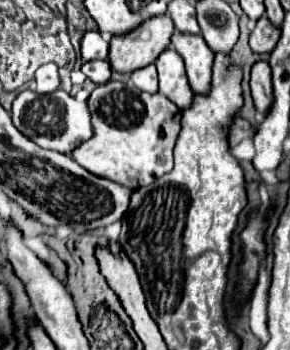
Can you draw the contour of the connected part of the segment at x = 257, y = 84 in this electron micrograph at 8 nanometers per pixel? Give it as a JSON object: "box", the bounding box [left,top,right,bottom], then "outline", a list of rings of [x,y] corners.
{"box":[251,60,273,114],"outline":[[[259,60],[251,68],[251,94],[255,100],[255,108],[265,114],[273,102],[273,86],[271,86],[271,68],[267,62]]]}

